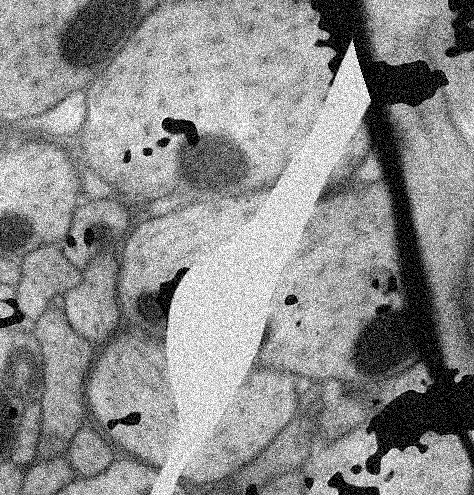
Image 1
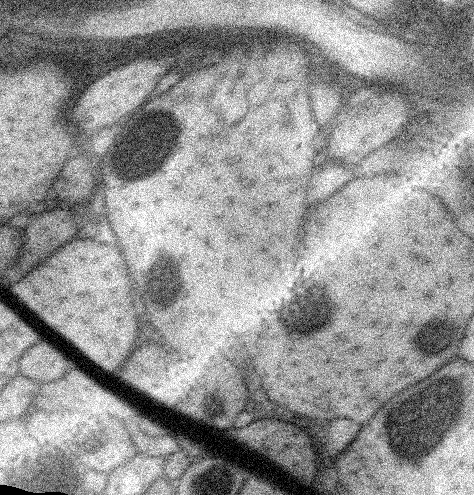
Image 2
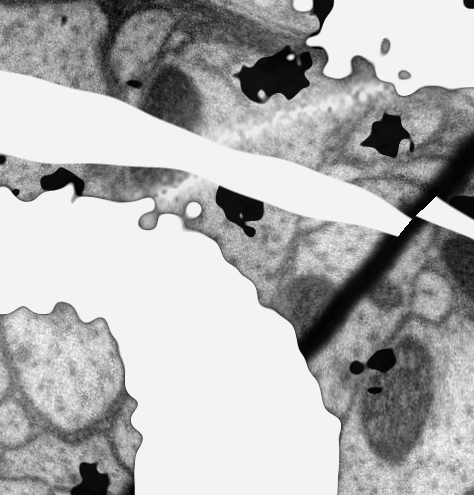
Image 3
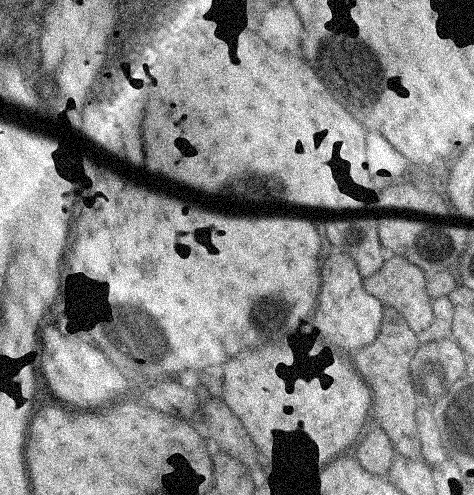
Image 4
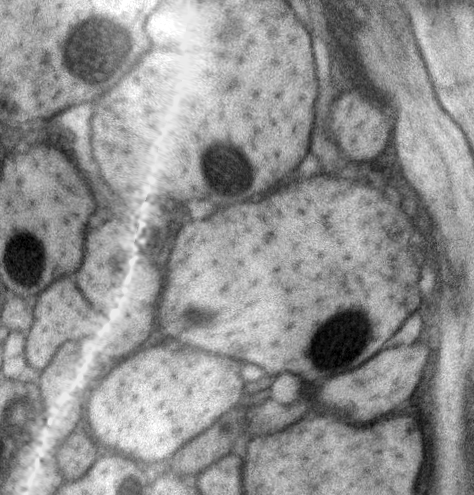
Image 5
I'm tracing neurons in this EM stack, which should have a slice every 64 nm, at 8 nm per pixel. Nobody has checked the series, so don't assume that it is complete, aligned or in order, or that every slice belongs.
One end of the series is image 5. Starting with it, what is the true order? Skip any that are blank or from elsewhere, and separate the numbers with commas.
5, 1, 4, 3, 2

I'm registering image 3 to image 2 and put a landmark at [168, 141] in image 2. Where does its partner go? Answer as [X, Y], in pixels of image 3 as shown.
[190, 110]

